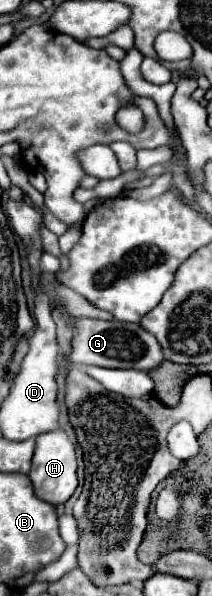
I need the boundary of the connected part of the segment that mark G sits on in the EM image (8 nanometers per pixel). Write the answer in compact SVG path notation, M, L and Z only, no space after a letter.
M75 320L75 336L73 336L73 350L69 360L73 364L95 364L103 368L135 368L135 370L155 370L161 366L163 352L145 328L139 324L129 324L129 322L119 322L119 320Z

